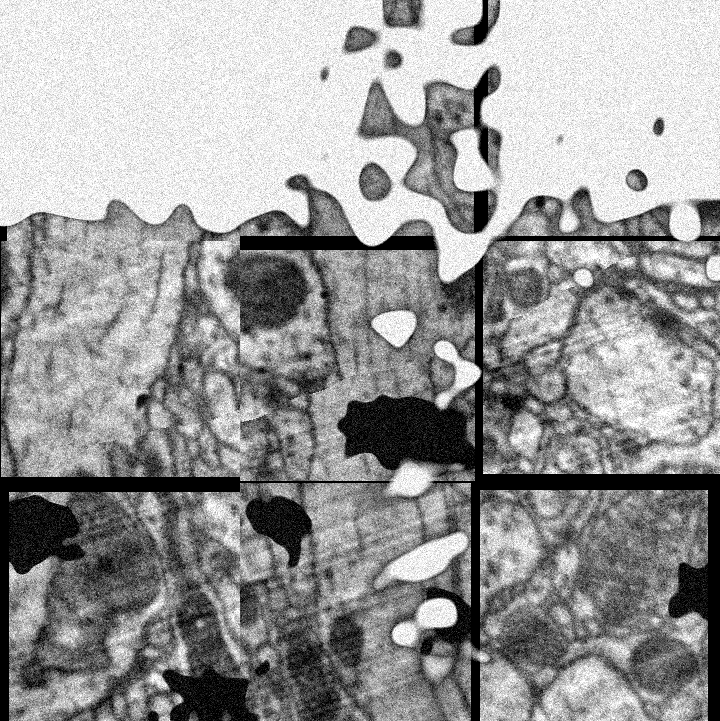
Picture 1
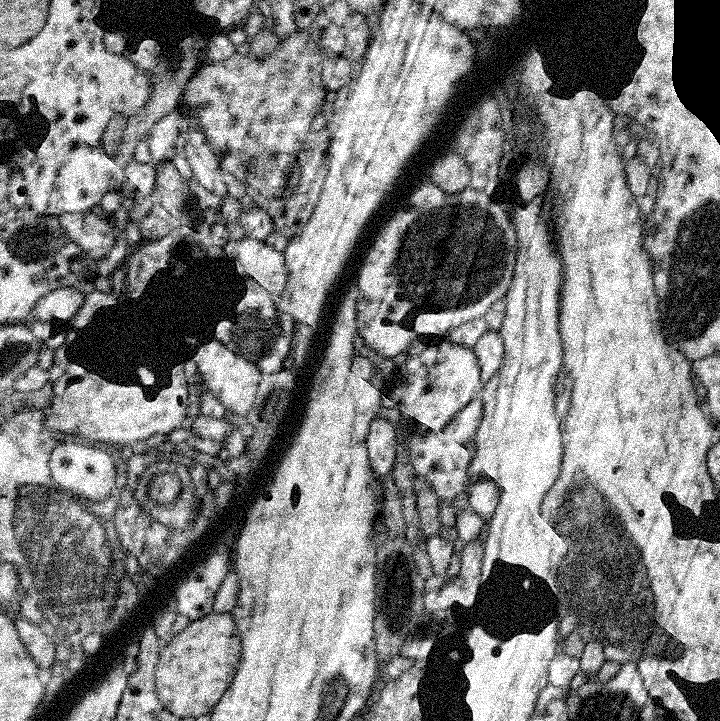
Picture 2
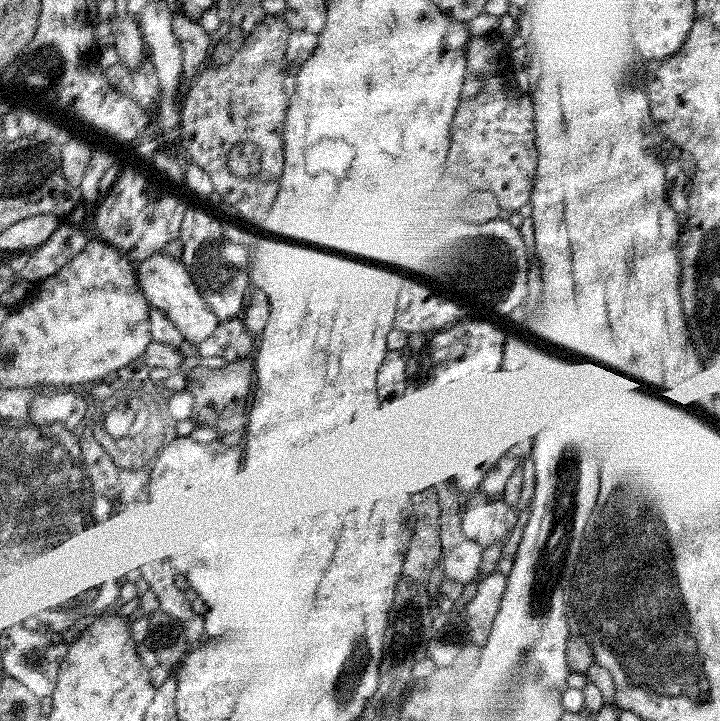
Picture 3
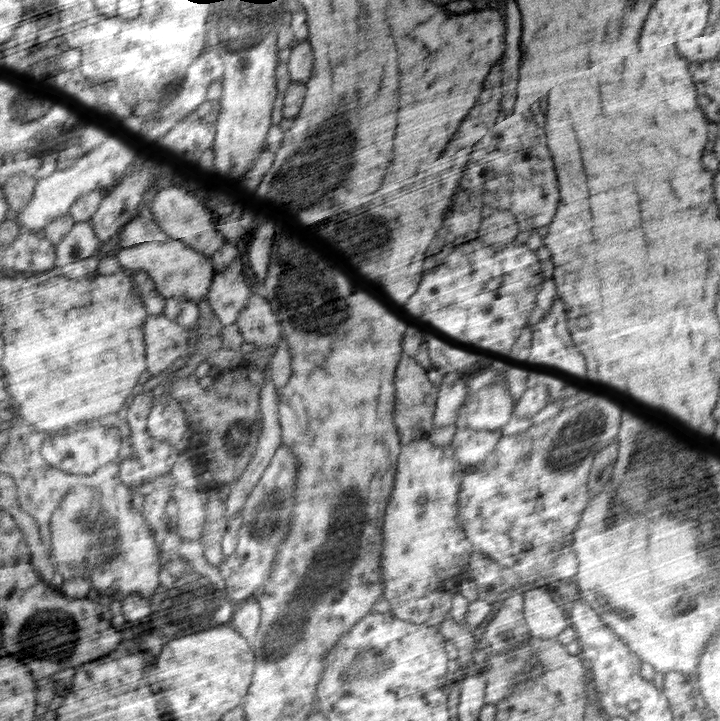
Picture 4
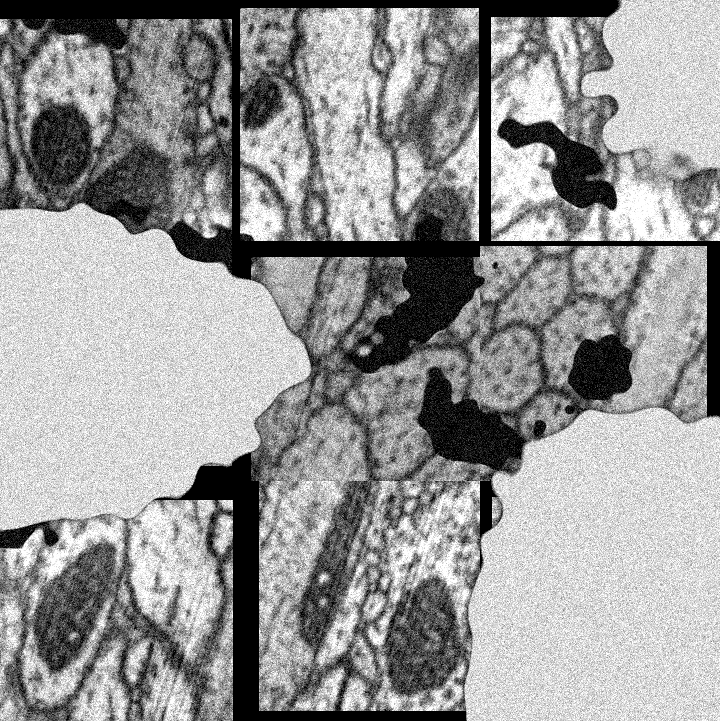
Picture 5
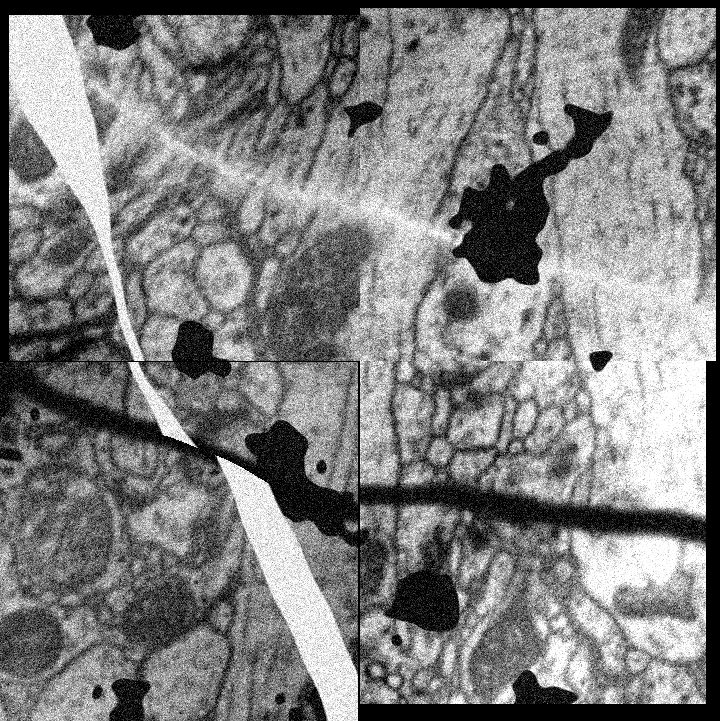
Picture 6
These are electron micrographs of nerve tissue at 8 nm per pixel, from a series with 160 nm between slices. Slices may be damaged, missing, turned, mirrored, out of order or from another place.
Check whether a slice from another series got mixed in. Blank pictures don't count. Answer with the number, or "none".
5

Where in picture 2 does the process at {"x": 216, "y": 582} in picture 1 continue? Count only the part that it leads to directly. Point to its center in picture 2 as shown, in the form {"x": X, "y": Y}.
{"x": 462, "y": 593}

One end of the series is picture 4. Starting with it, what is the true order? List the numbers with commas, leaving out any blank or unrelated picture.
4, 6, 1, 3, 2

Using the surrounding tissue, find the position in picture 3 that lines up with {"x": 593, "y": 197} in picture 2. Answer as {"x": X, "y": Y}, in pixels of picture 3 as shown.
{"x": 616, "y": 215}

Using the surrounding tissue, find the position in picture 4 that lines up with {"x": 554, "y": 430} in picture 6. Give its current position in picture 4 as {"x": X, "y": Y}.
{"x": 574, "y": 400}

